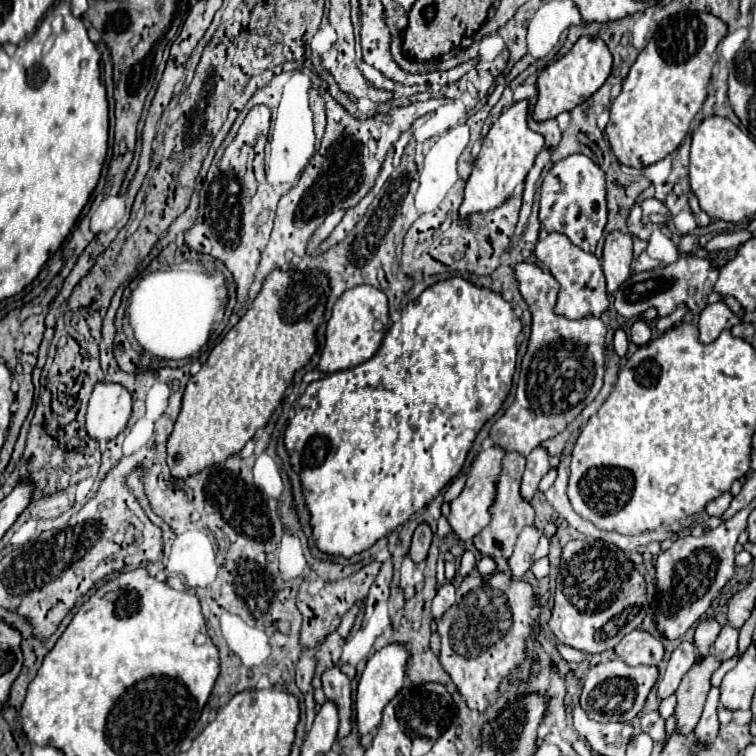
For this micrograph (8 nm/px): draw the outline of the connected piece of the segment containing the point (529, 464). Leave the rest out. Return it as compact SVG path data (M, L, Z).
M538 446L534 448L528 456L526 456L526 472L524 472L524 478L522 478L522 486L520 486L520 492L522 492L522 498L526 502L532 500L532 496L536 494L538 490L538 484L542 480L542 476L550 470L548 466L548 452Z

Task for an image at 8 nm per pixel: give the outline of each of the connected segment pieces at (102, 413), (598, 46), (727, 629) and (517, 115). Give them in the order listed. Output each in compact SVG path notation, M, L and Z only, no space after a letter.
M98 382L88 402L86 432L94 440L112 440L124 428L132 412L132 398L126 388L112 382Z
M582 36L572 50L562 56L560 60L552 62L546 66L540 76L538 76L538 102L534 108L534 120L544 122L550 118L556 118L564 110L572 110L578 104L586 102L610 76L612 68L612 54L602 38L592 38L592 36Z
M724 626L714 642L714 656L724 662L730 660L738 652L738 630L732 626Z
M522 100L514 102L492 124L488 136L482 142L482 150L474 162L474 170L466 182L466 196L460 206L460 216L498 208L514 192L514 188L524 182L528 170L534 164L536 154L544 146L544 138L538 132L530 130L526 120L528 120L528 100Z

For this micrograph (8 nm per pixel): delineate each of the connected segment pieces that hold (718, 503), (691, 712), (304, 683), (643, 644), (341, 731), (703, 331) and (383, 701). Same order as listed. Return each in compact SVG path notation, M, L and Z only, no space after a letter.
M722 492L718 498L714 498L714 500L706 506L706 512L708 512L710 516L722 516L722 514L728 510L730 502L732 502L732 494L730 494L730 492Z
M706 656L706 660L696 660L694 666L682 678L680 688L676 690L676 718L678 728L684 734L692 734L702 716L706 694L710 690L710 678L718 666L720 662L714 656Z
M302 654L300 662L296 666L296 686L300 688L300 692L304 694L304 702L306 702L306 728L310 728L316 712L314 712L314 688L312 688L312 678L316 674L316 664L318 660L310 654Z
M634 630L616 646L616 654L630 666L656 666L664 658L664 644L658 636L646 630Z
M330 668L322 674L322 686L328 700L338 704L340 714L340 728L338 728L338 742L344 740L352 730L352 698L350 698L350 680L340 668Z
M724 302L710 304L700 314L700 342L710 344L720 336L722 330L736 324L740 324L740 318Z
M396 642L376 650L368 658L368 664L358 680L358 694L356 694L356 722L360 734L368 734L378 728L378 724L382 722L382 708L386 708L386 704L404 688L408 662L410 662L410 650L404 644Z

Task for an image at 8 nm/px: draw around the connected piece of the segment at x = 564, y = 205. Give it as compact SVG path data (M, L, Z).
M572 154L556 162L540 188L540 222L548 232L562 232L584 252L594 252L606 226L606 178L584 154Z

